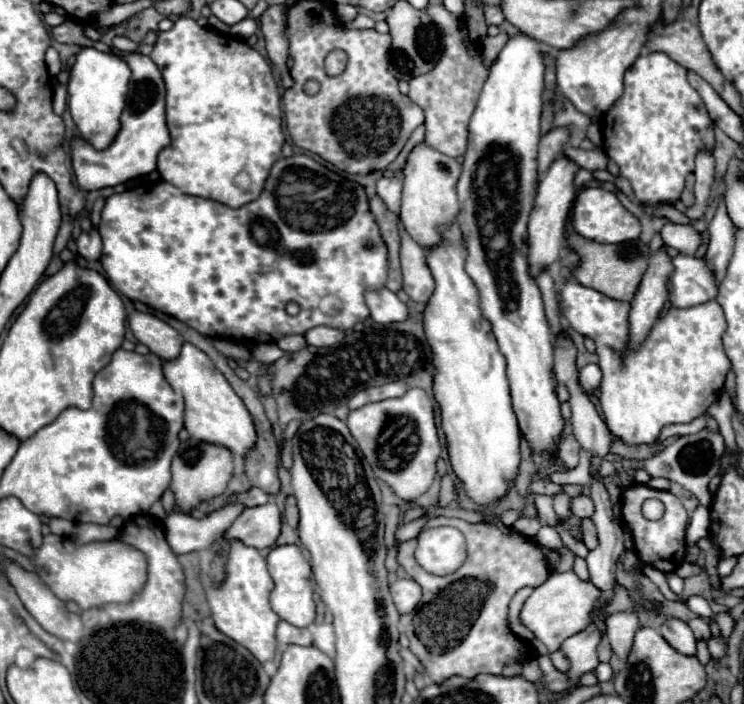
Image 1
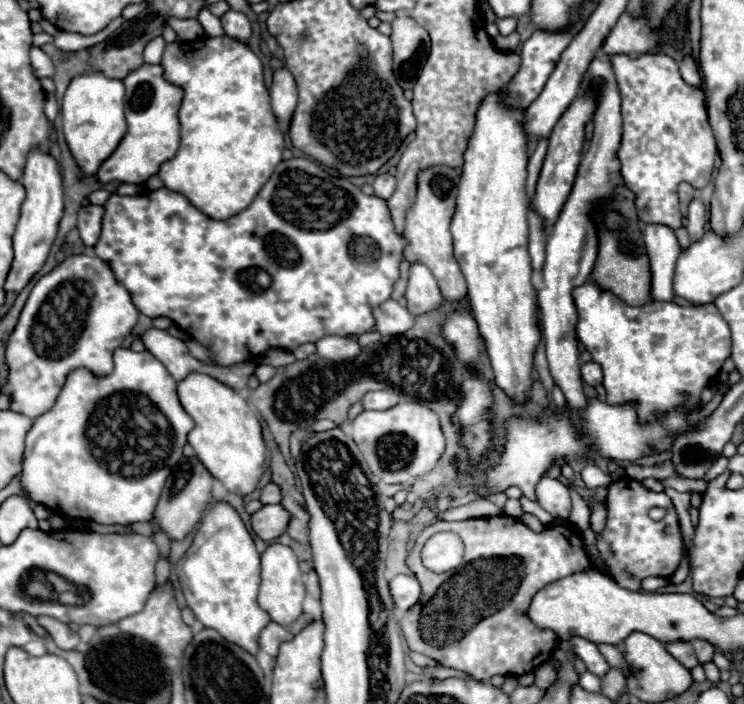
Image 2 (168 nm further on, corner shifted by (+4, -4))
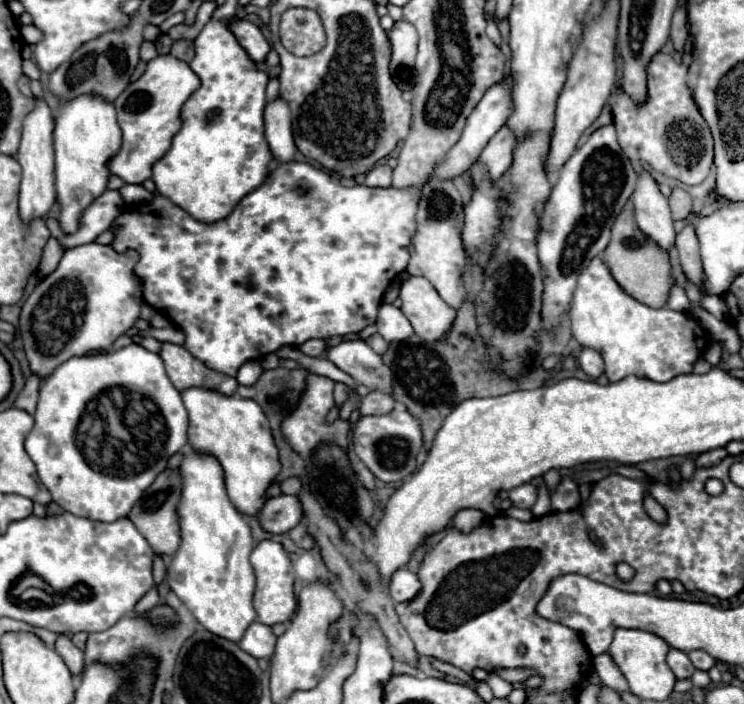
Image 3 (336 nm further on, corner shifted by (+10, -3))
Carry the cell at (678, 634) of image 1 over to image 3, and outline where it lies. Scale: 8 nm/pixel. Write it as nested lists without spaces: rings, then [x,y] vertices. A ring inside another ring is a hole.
[[[671,649],[669,655],[667,655],[667,665],[671,667],[671,671],[675,673],[677,679],[691,679],[695,667],[691,665],[687,653],[683,651],[677,651],[677,649]]]

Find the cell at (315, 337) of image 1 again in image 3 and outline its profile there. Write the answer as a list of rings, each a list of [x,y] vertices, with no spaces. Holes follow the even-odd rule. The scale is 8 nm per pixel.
[[[345,341],[327,351],[327,359],[339,369],[349,373],[357,383],[369,387],[371,391],[385,391],[393,395],[393,383],[389,367],[385,367],[381,355],[377,355],[365,341]]]

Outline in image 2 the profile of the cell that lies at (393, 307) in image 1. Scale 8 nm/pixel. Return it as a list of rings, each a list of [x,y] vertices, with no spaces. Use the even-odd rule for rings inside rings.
[[[387,300],[381,306],[377,306],[373,310],[373,316],[375,316],[375,328],[383,336],[403,334],[413,326],[411,312],[407,312],[407,308],[399,306],[395,300]]]

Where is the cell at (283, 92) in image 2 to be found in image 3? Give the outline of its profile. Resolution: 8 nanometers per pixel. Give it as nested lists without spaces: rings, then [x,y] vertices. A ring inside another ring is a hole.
[[[283,99],[267,103],[265,107],[265,139],[279,163],[293,161],[297,147],[293,143],[289,105]]]

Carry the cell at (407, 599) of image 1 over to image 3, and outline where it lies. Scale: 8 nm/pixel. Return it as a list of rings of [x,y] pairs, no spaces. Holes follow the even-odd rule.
[[[399,569],[389,583],[389,595],[395,603],[403,603],[413,599],[421,589],[421,583],[417,579],[415,573],[411,573],[409,569]]]

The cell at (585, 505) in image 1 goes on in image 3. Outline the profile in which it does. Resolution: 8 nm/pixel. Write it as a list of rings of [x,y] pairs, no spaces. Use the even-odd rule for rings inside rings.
[[[525,483],[521,487],[515,487],[513,491],[509,491],[509,499],[511,499],[513,507],[531,509],[533,503],[537,501],[537,487],[533,487],[531,483]]]

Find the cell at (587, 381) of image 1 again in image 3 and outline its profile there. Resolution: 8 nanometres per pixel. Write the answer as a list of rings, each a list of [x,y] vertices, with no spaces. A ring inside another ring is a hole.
[[[583,349],[581,355],[579,355],[579,365],[581,369],[591,377],[591,379],[597,379],[601,373],[603,373],[603,359],[597,351],[593,349]]]

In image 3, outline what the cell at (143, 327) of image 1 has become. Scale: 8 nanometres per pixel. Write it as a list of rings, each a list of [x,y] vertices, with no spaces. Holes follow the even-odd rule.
[[[163,343],[163,349],[161,349],[159,355],[165,363],[165,369],[167,369],[167,375],[169,375],[171,383],[179,391],[185,391],[189,387],[203,387],[203,389],[217,391],[221,395],[233,395],[237,385],[239,385],[237,379],[209,369],[205,363],[195,359],[181,345]]]

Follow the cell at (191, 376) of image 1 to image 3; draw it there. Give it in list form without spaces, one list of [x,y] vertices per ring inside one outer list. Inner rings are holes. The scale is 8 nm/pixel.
[[[191,387],[181,393],[189,413],[189,445],[195,451],[213,455],[225,471],[225,485],[231,503],[245,515],[259,515],[265,505],[267,487],[281,471],[277,447],[269,431],[269,421],[257,403],[239,395],[221,395],[217,391]]]

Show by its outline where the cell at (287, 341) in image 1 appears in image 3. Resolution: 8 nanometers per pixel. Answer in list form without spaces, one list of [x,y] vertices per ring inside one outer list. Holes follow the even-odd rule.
[[[309,339],[299,349],[309,357],[319,357],[323,353],[323,349],[325,349],[325,341],[323,339]]]

